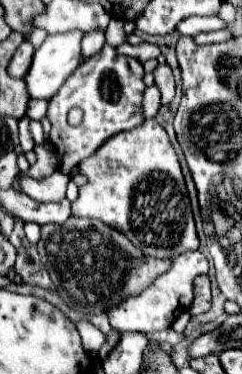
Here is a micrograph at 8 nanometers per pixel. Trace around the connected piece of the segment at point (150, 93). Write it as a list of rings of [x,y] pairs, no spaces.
[[[151,85],[151,87],[145,89],[145,97],[143,97],[143,115],[145,115],[147,119],[151,119],[151,117],[157,115],[159,107],[161,107],[159,89],[157,89],[155,85]]]

